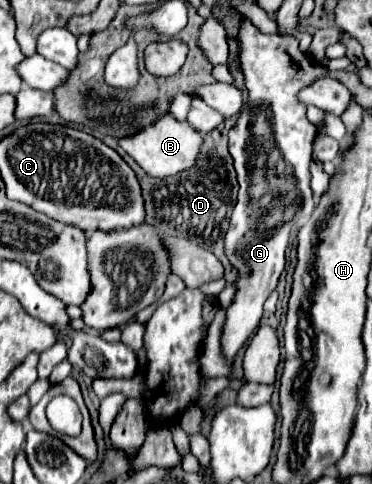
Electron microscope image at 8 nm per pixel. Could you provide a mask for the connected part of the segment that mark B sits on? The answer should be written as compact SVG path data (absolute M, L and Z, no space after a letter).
M171 114L157 118L153 124L141 128L139 132L125 136L119 140L119 146L149 174L155 178L173 176L189 166L193 166L199 148L201 148L201 134L193 130L187 122L177 122Z

